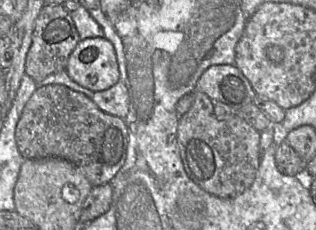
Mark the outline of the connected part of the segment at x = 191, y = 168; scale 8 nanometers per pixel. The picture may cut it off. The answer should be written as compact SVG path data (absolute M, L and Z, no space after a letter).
M199 90L190 94L194 96L194 103L190 110L180 117L178 124L178 145L185 171L208 193L224 199L235 198L247 190L256 178L261 160L260 132L237 115L227 120L217 119L214 101L207 94Z

